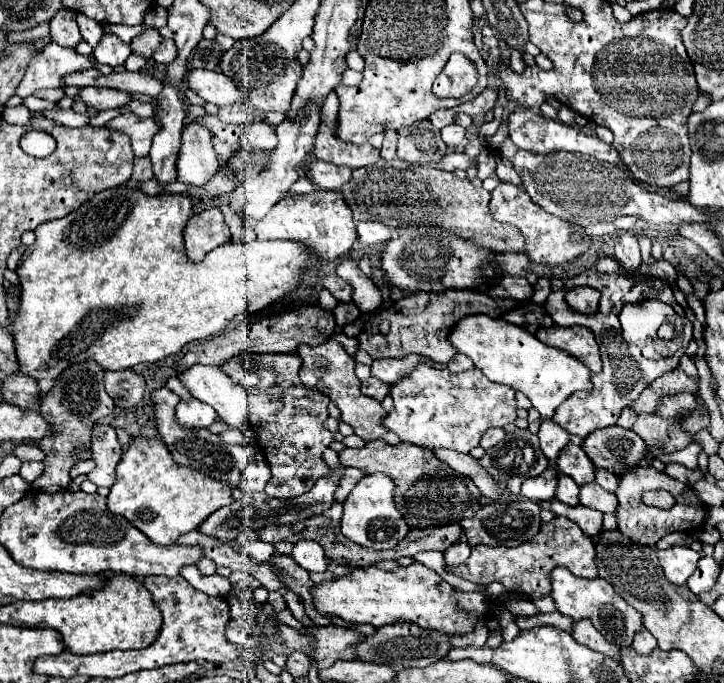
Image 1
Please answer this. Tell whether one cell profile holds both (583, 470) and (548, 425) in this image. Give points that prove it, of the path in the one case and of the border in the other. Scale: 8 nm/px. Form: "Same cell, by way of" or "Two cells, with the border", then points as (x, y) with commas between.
Two cells, with the border (555, 466), (557, 458), (561, 453), (561, 450), (564, 450), (565, 446), (568, 446), (574, 440)

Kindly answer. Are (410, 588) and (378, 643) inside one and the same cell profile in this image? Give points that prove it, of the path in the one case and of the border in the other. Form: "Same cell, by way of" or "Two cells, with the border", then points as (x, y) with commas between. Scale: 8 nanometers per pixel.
Two cells, with the border (378, 629), (381, 626), (388, 626), (389, 624), (403, 621), (422, 626), (422, 629), (440, 630), (453, 633), (454, 635)

